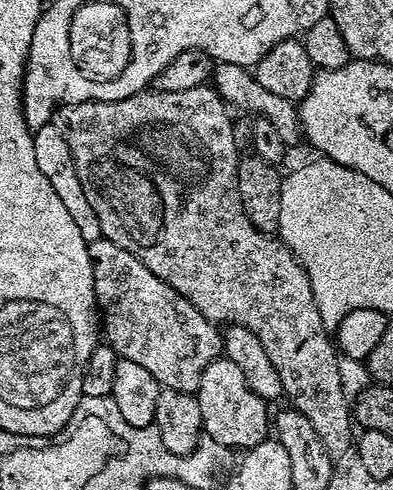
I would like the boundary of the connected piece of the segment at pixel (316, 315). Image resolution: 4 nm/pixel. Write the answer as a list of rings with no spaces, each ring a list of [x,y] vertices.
[[[209,84],[192,87],[192,91],[160,91],[150,87],[119,101],[81,101],[75,105],[63,105],[55,112],[52,123],[62,132],[72,151],[74,166],[80,175],[80,183],[84,187],[84,195],[88,195],[88,203],[92,203],[92,211],[96,211],[100,219],[100,231],[103,238],[116,243],[116,247],[124,247],[132,255],[136,255],[136,259],[140,259],[140,263],[144,263],[144,267],[148,267],[152,275],[164,279],[168,287],[180,291],[180,295],[184,295],[184,299],[188,299],[188,303],[192,303],[192,307],[196,307],[196,311],[200,311],[200,315],[204,315],[209,321],[222,327],[228,325],[248,327],[248,331],[252,331],[260,339],[260,343],[264,343],[264,351],[268,351],[268,359],[272,359],[272,365],[276,367],[276,375],[280,375],[285,400],[290,400],[287,402],[296,411],[300,411],[300,415],[308,415],[328,455],[332,459],[339,459],[338,457],[344,456],[349,449],[351,452],[356,445],[356,425],[352,420],[352,405],[340,383],[338,366],[340,353],[328,328],[320,319],[320,311],[316,307],[316,299],[312,295],[312,287],[308,283],[308,275],[304,267],[294,258],[292,250],[281,239],[256,228],[252,219],[248,219],[240,203],[238,190],[240,151],[232,135],[234,121],[229,112],[231,113],[231,110],[219,97],[217,89]]]

